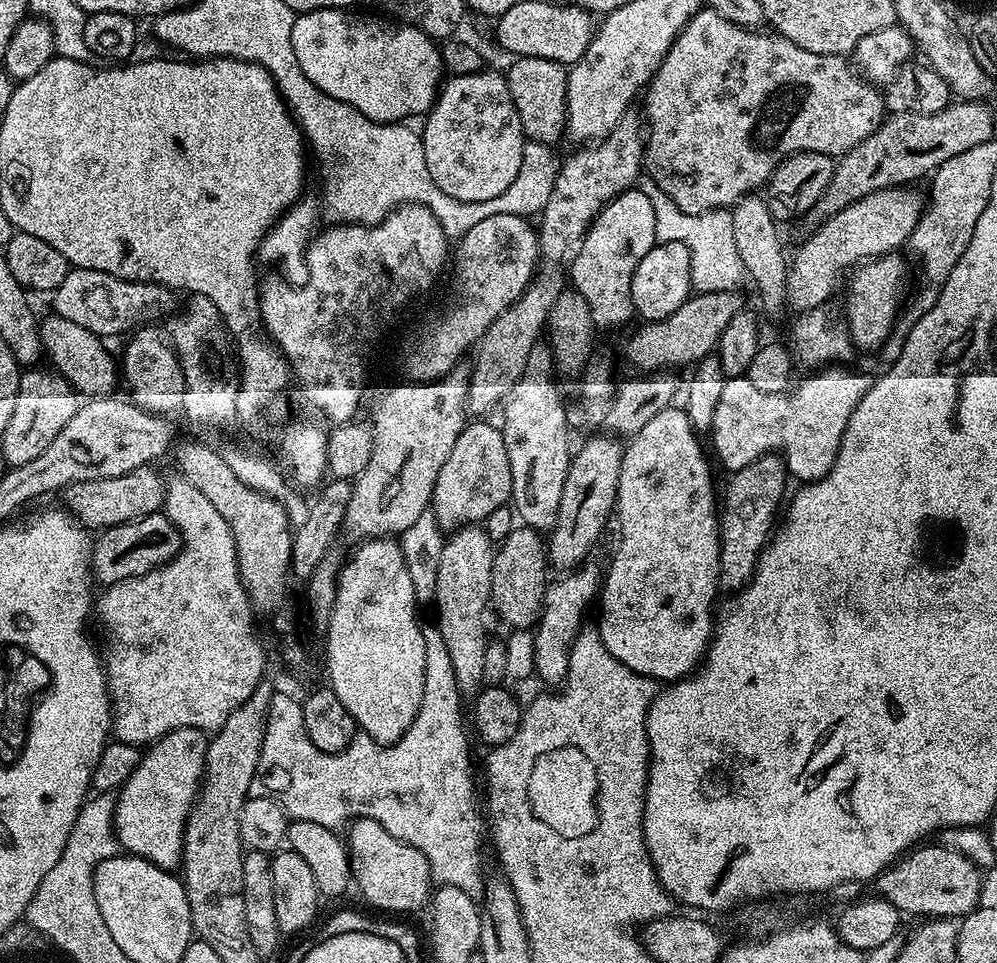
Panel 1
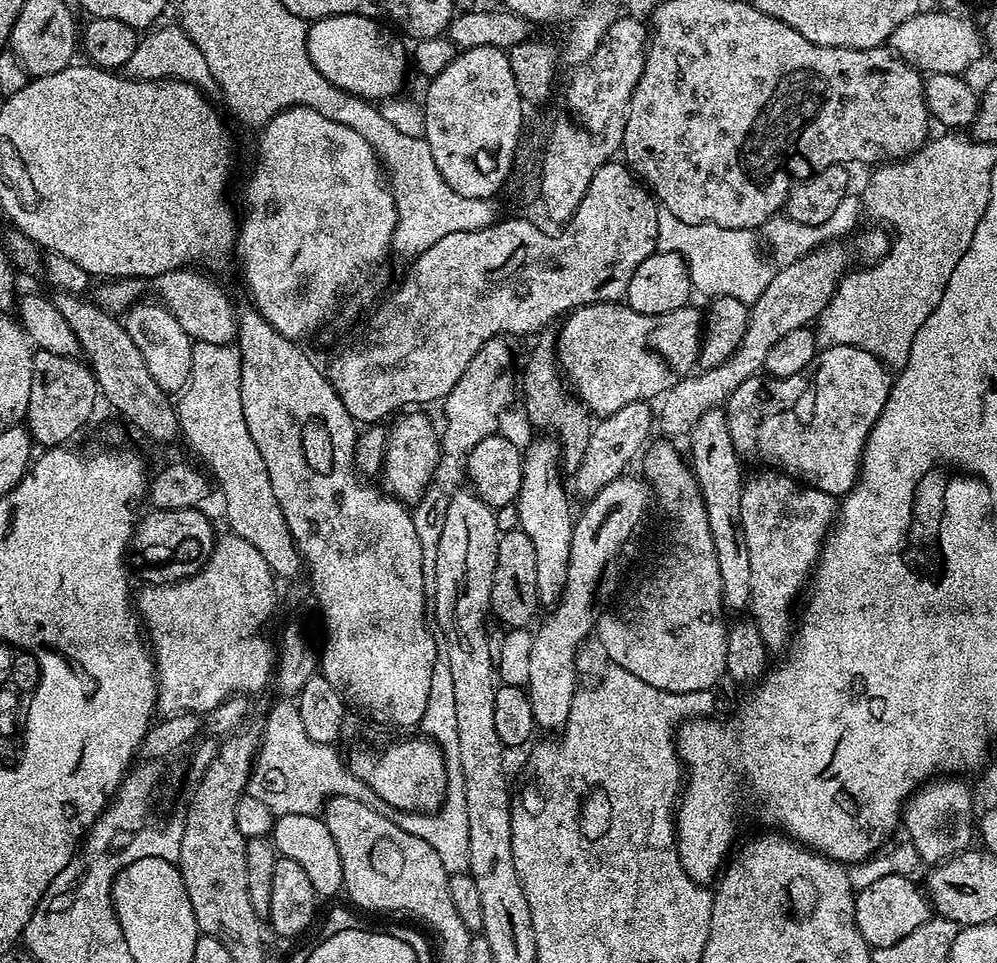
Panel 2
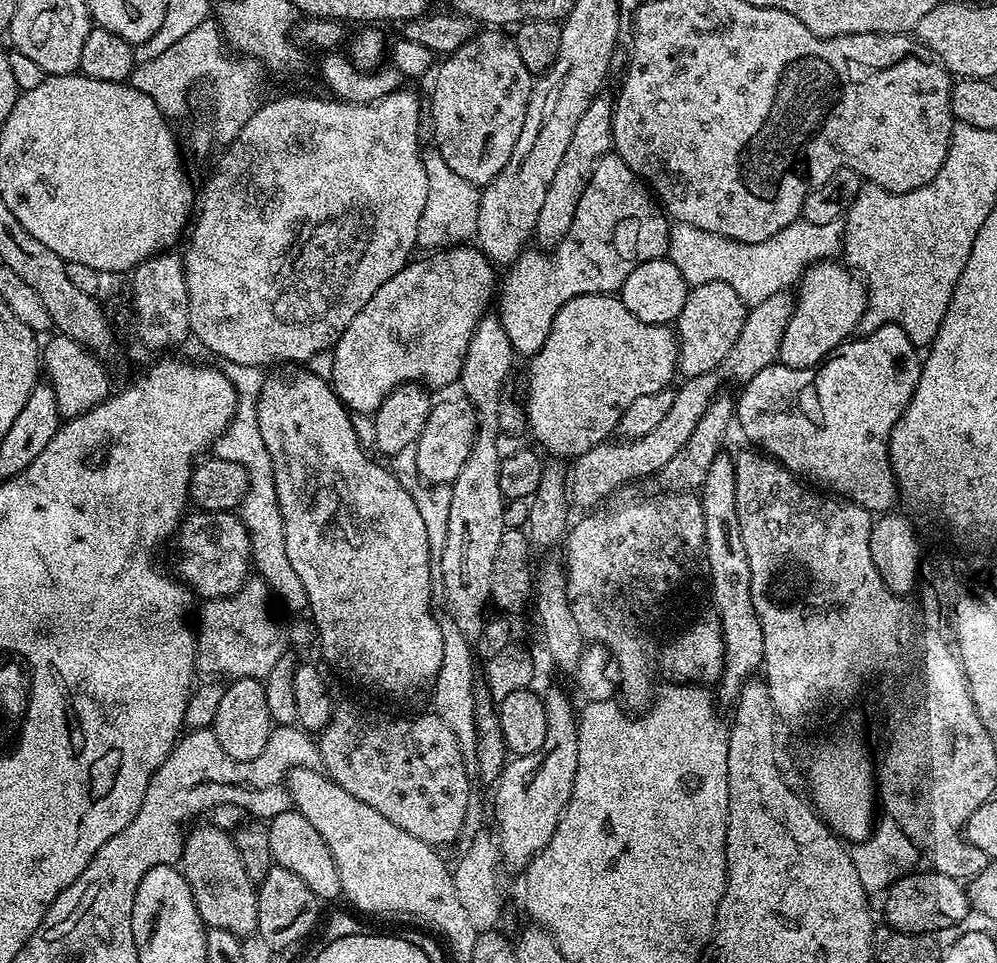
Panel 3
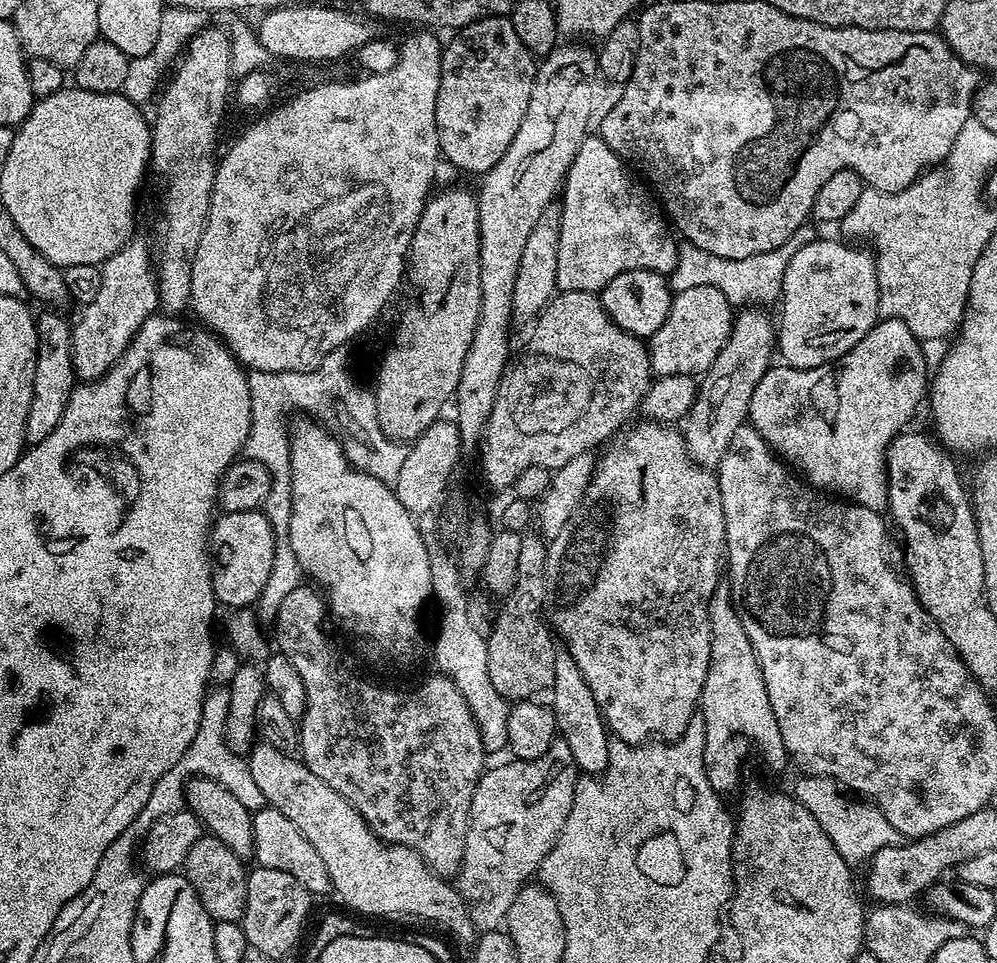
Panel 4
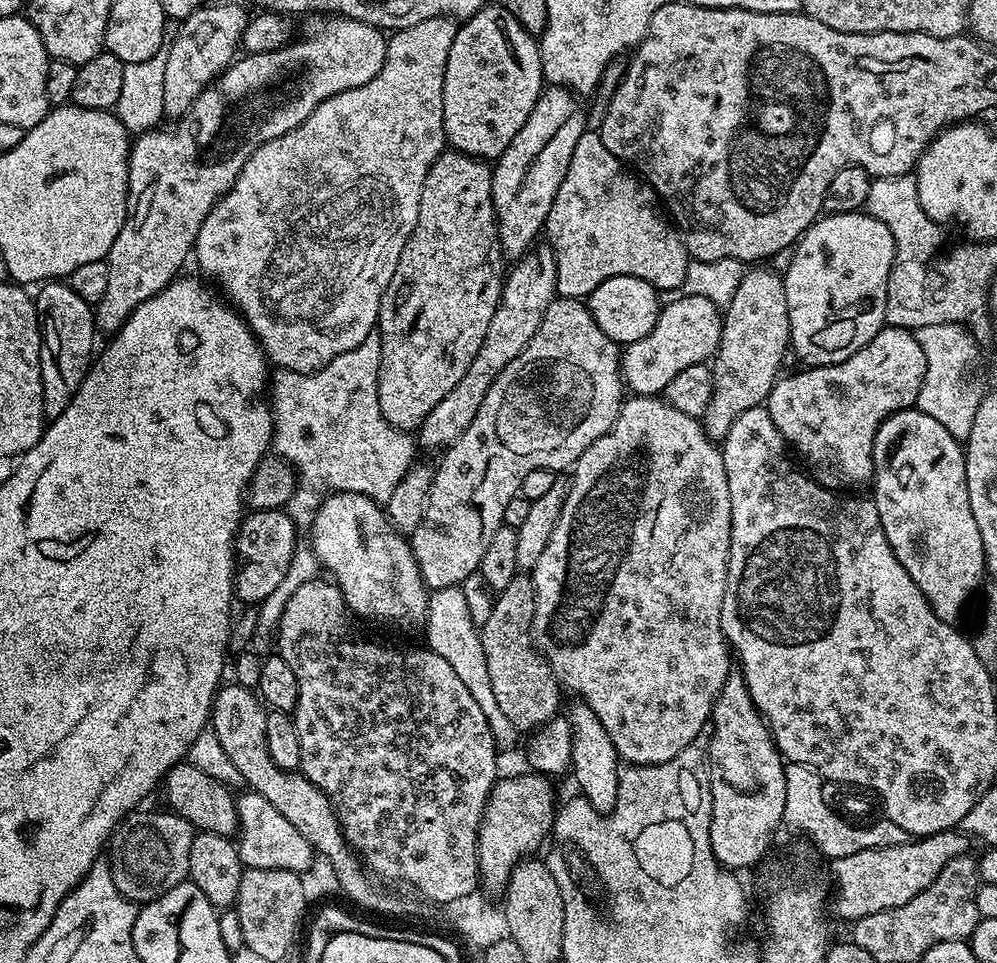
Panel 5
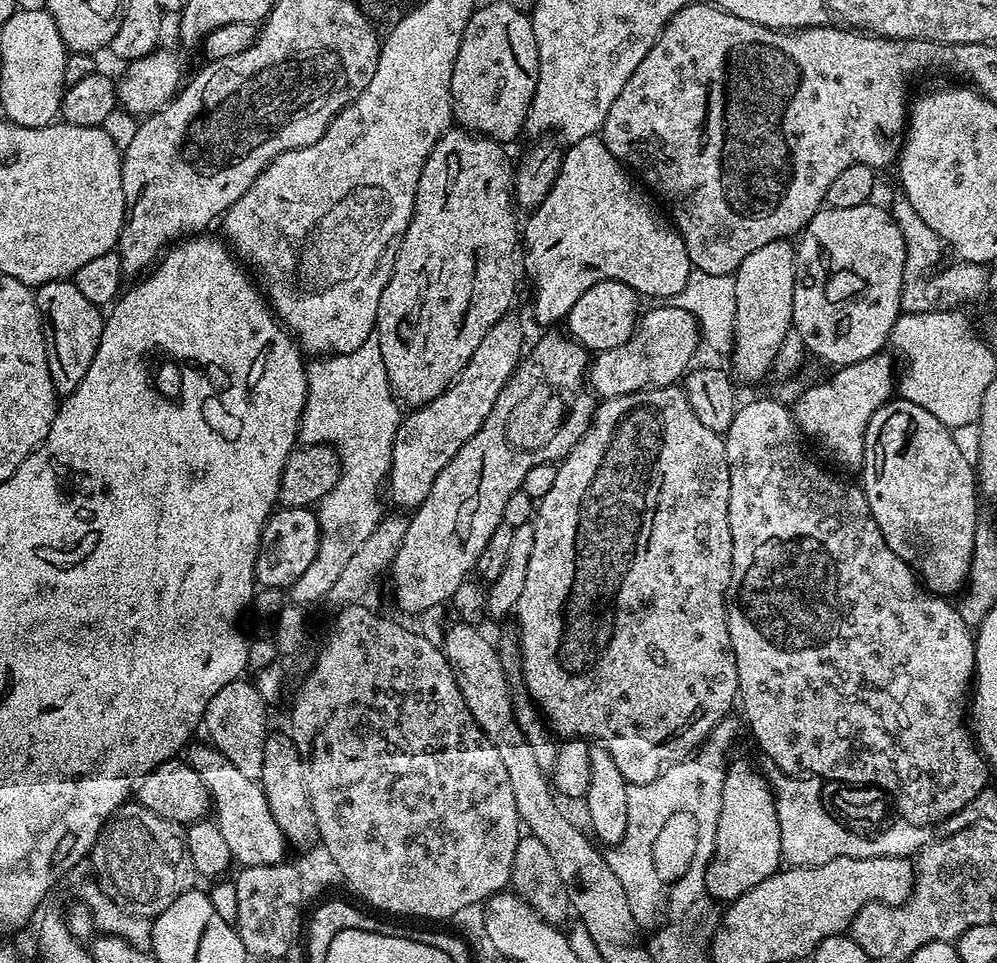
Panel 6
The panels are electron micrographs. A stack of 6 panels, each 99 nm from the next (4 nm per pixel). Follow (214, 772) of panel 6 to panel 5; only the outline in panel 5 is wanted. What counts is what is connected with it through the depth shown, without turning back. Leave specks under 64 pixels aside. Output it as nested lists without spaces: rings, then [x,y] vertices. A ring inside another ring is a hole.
[[[244,790],[244,793],[239,793],[235,799],[238,835],[234,843],[245,868],[290,870],[298,873],[306,871],[313,860],[314,849],[310,842],[302,838],[297,827],[260,793]]]

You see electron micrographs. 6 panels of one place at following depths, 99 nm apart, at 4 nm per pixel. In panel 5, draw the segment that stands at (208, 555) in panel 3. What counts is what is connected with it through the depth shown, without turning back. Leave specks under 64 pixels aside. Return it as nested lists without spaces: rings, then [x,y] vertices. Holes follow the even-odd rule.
[[[278,508],[252,510],[241,519],[240,528],[236,532],[235,551],[234,596],[237,601],[245,600],[243,603],[248,606],[259,605],[281,585],[298,547],[296,535],[296,523],[289,518],[287,511]]]

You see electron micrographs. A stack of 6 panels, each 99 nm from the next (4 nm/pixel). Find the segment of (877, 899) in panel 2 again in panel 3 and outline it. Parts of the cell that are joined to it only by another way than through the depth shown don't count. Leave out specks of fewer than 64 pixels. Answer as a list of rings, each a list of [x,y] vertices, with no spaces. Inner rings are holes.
[[[917,870],[893,880],[883,897],[887,927],[895,928],[897,932],[937,932],[963,925],[970,913],[965,885],[941,872],[927,871]]]

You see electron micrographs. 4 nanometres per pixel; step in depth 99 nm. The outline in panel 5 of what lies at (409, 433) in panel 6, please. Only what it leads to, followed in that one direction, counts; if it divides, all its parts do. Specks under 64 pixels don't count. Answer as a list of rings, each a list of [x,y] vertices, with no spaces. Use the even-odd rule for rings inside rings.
[[[537,243],[513,264],[516,265],[507,269],[500,305],[494,310],[494,318],[490,318],[486,338],[474,362],[470,362],[470,370],[462,374],[462,382],[458,382],[458,386],[454,386],[454,390],[450,390],[450,394],[446,394],[446,398],[442,398],[442,402],[438,402],[438,406],[434,406],[434,410],[430,410],[428,417],[420,423],[418,444],[421,449],[447,448],[458,439],[462,430],[466,430],[466,426],[470,426],[470,422],[474,422],[474,414],[478,414],[478,406],[482,406],[482,398],[486,398],[486,390],[490,390],[496,375],[507,364],[514,362],[514,358],[518,358],[522,350],[526,350],[530,338],[534,338],[539,324],[542,323],[546,306],[557,299],[558,268],[549,244]]]

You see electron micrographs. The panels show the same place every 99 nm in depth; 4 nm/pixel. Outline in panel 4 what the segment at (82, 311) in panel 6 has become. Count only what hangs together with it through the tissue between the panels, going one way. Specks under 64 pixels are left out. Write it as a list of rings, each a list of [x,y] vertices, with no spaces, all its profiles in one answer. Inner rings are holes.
[[[44,310],[36,316],[36,365],[34,366],[34,398],[30,398],[30,414],[26,418],[24,439],[29,445],[37,444],[46,439],[62,422],[62,414],[70,402],[70,394],[77,387],[76,371],[72,365],[72,324],[64,316],[59,316],[59,311]]]

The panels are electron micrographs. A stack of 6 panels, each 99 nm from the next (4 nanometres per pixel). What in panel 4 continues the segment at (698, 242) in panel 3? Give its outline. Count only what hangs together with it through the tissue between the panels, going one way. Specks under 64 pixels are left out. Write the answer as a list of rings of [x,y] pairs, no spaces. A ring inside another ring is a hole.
[[[805,226],[798,229],[782,246],[778,246],[778,250],[770,250],[766,254],[754,254],[750,258],[718,258],[718,254],[706,254],[706,250],[698,250],[698,246],[687,242],[681,243],[678,247],[678,262],[670,274],[670,287],[673,293],[678,293],[682,290],[690,290],[694,286],[715,286],[718,290],[722,290],[722,294],[726,294],[726,298],[734,306],[760,302],[756,300],[772,300],[775,296],[777,299],[784,290],[784,275],[786,266],[790,266],[790,258],[794,258],[794,254],[798,254],[798,250],[802,250],[802,246],[817,239],[817,236],[818,232],[815,232],[812,226]]]

